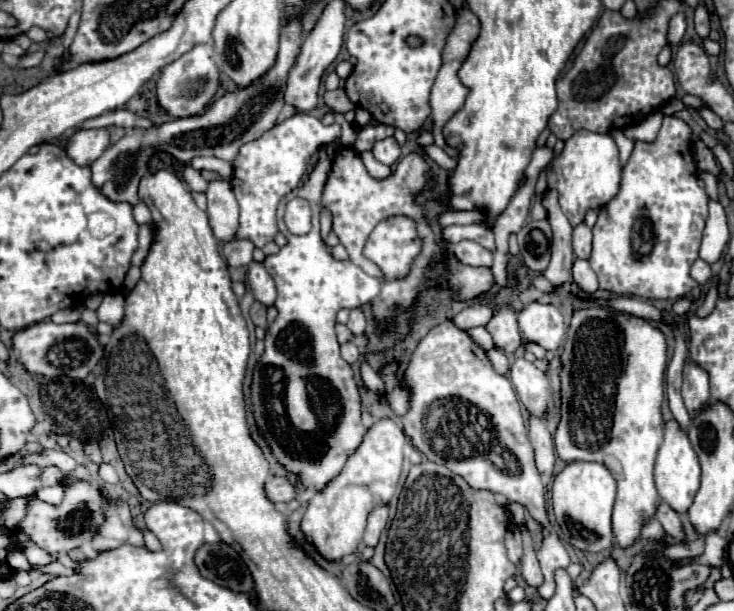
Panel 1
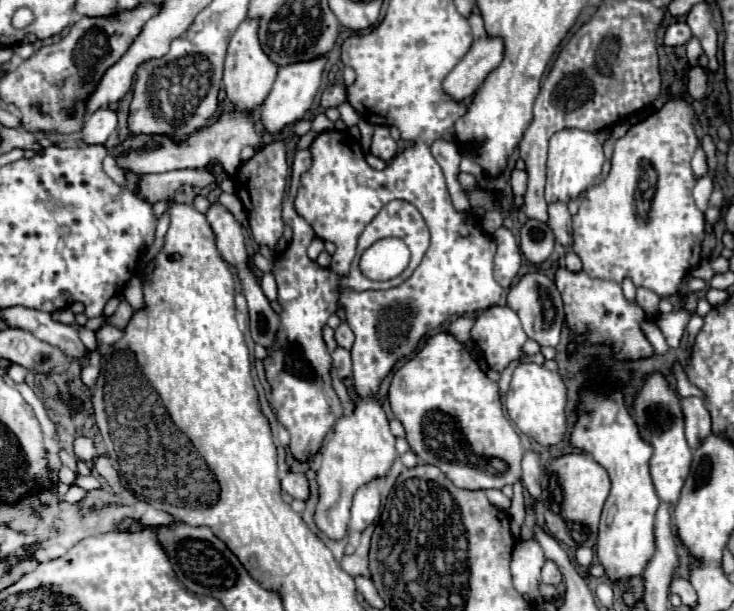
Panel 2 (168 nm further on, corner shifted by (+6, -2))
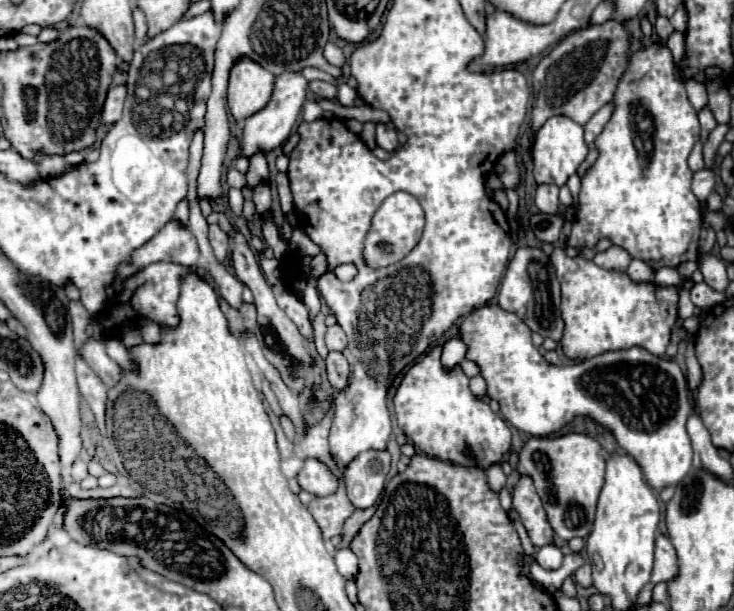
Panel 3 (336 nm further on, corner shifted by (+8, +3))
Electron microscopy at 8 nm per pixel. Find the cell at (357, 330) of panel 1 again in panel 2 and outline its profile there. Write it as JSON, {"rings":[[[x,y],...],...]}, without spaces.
{"rings":[[[342,322],[338,328],[336,328],[336,342],[338,342],[338,346],[342,346],[342,348],[346,348],[346,350],[350,350],[350,346],[352,346],[352,342],[354,342],[354,334],[352,334],[352,330],[350,330],[350,326],[346,324],[346,322]]]}

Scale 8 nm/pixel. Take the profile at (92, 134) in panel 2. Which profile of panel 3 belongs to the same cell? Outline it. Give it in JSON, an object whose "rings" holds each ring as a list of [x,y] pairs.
{"rings":[[[126,85],[110,87],[104,109],[102,109],[102,121],[104,123],[116,123],[122,115],[122,105],[126,99]]]}

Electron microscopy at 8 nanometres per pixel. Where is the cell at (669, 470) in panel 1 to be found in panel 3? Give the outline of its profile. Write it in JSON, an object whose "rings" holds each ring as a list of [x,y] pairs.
{"rings":[[[484,305],[472,311],[460,325],[460,337],[468,347],[466,359],[474,361],[480,367],[480,375],[486,381],[486,393],[490,399],[498,399],[500,413],[518,429],[534,437],[546,437],[558,433],[574,417],[586,415],[608,429],[620,449],[624,449],[642,469],[646,483],[660,491],[668,485],[680,483],[680,479],[692,467],[692,445],[686,433],[686,419],[690,415],[688,403],[688,385],[682,369],[676,361],[666,357],[656,357],[642,347],[630,347],[624,351],[606,351],[592,359],[584,359],[576,365],[550,365],[540,351],[532,345],[528,325],[500,309],[498,305]]]}

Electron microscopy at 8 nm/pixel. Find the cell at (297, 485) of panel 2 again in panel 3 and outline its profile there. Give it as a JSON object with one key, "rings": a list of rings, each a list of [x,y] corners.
{"rings":[[[306,459],[304,469],[298,475],[300,487],[312,495],[332,495],[338,489],[334,473],[318,459]]]}

